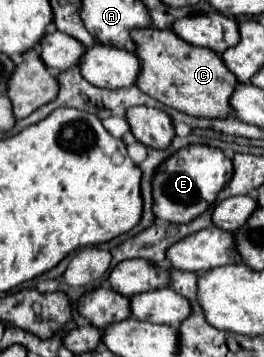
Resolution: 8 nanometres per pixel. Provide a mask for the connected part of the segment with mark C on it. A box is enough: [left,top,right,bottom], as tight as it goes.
[130,26,238,118]

